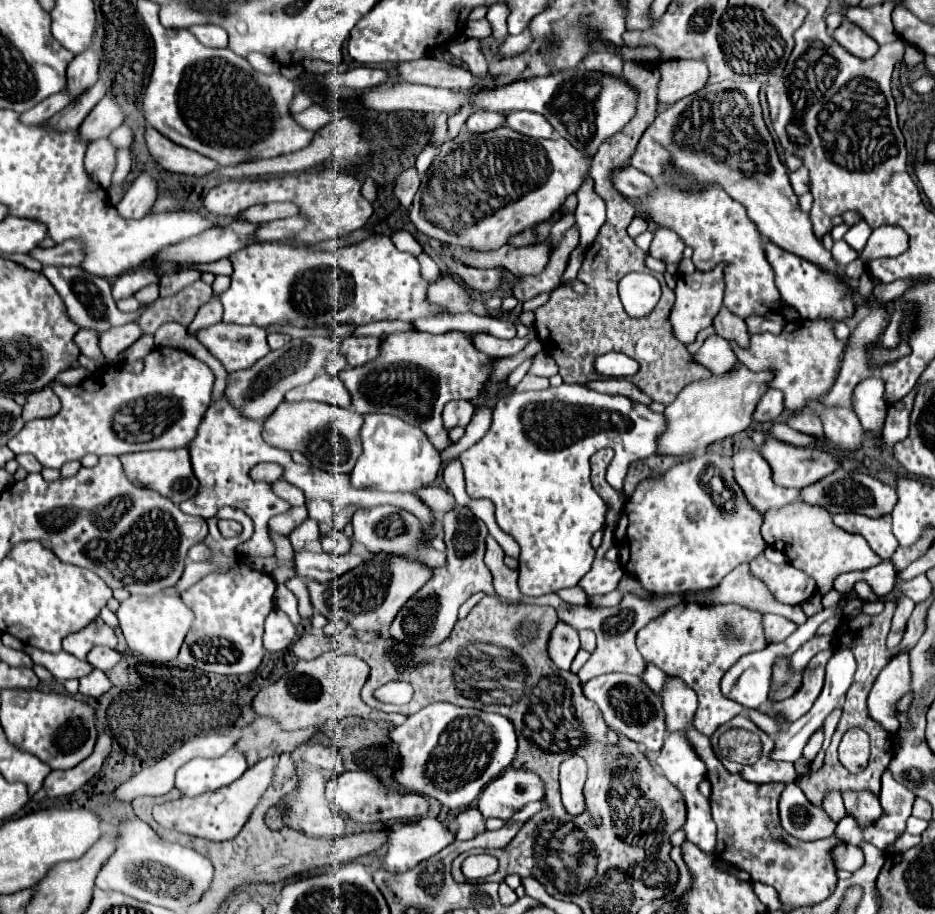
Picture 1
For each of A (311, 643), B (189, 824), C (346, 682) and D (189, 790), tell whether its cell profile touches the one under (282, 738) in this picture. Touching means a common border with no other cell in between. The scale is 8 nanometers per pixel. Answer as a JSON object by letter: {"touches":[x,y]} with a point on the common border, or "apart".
{"A":"apart","B":{"touches":[264,758]},"C":{"touches":[280,724]},"D":{"touches":[243,754]}}

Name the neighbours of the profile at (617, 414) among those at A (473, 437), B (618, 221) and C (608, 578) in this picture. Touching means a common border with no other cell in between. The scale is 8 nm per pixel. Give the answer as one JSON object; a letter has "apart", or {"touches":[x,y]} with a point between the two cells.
{"A":{"touches":[482,436]},"B":{"touches":[571,383]},"C":{"touches":[589,569]}}

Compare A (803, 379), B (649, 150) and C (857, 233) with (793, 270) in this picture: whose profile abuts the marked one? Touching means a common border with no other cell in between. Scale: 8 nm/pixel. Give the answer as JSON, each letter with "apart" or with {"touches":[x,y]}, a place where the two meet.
{"A":{"touches":[813,319]},"B":{"touches":[808,261]},"C":"apart"}

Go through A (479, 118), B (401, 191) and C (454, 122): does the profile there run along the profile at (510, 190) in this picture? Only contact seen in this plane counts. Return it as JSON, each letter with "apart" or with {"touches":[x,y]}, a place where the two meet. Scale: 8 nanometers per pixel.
{"A":{"touches":[483,132]},"B":{"touches":[415,193]},"C":{"touches":[457,133]}}

